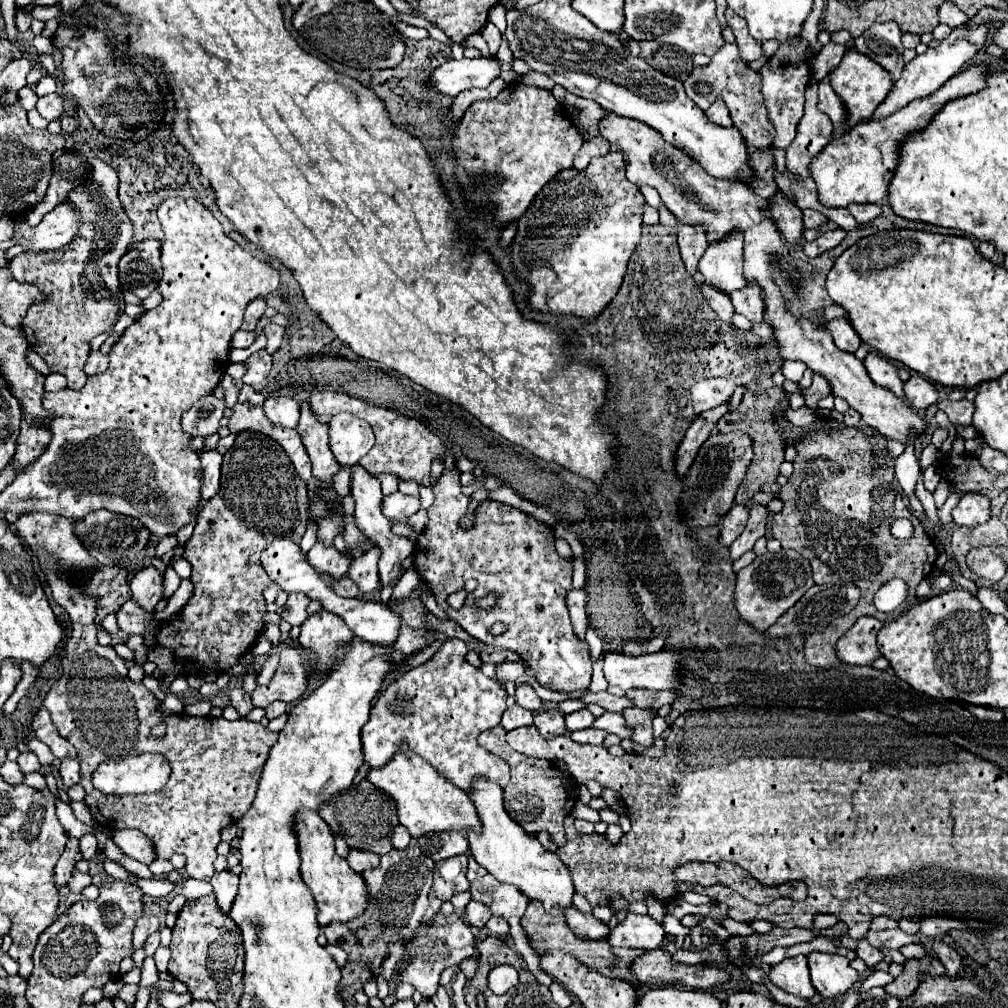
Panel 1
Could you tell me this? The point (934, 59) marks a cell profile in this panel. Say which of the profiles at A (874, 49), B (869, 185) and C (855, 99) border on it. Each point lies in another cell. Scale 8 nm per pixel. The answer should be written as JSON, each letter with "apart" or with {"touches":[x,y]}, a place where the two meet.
{"A":{"touches":[902,72]},"B":{"touches":[919,98]},"C":{"touches":[883,100]}}

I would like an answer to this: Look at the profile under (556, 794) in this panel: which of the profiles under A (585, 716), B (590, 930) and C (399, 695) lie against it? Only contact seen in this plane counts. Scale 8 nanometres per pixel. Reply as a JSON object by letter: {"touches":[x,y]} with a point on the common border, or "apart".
{"A":"apart","B":"apart","C":{"touches":[494,752]}}

